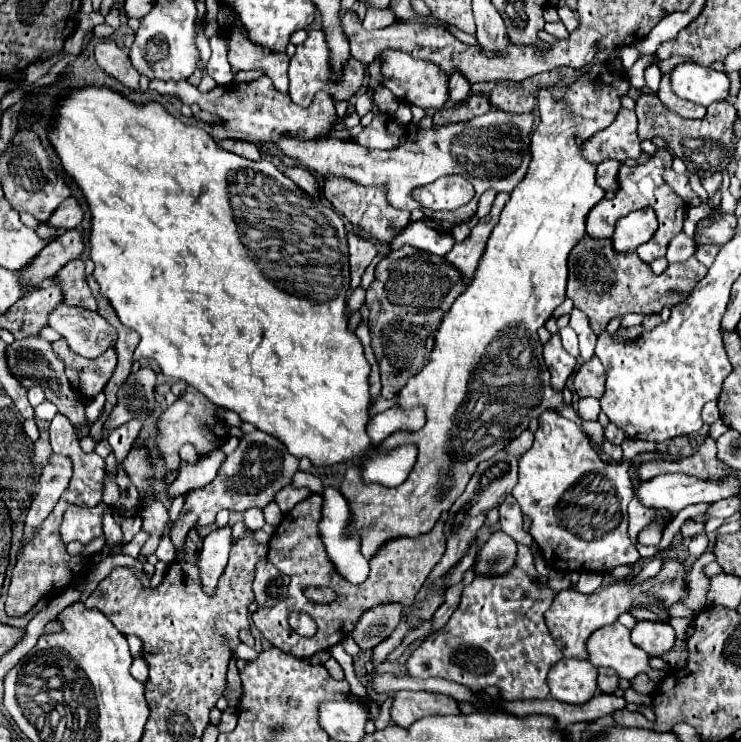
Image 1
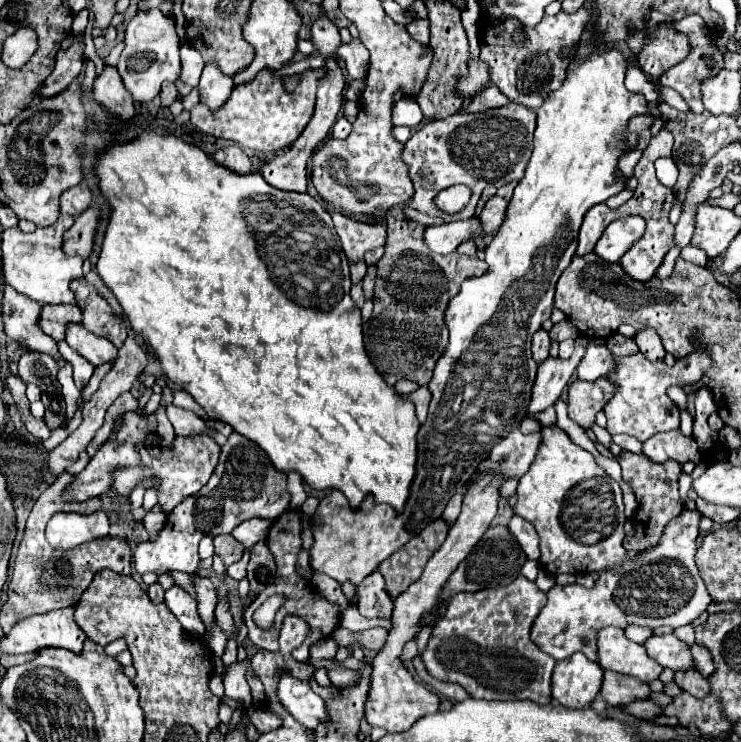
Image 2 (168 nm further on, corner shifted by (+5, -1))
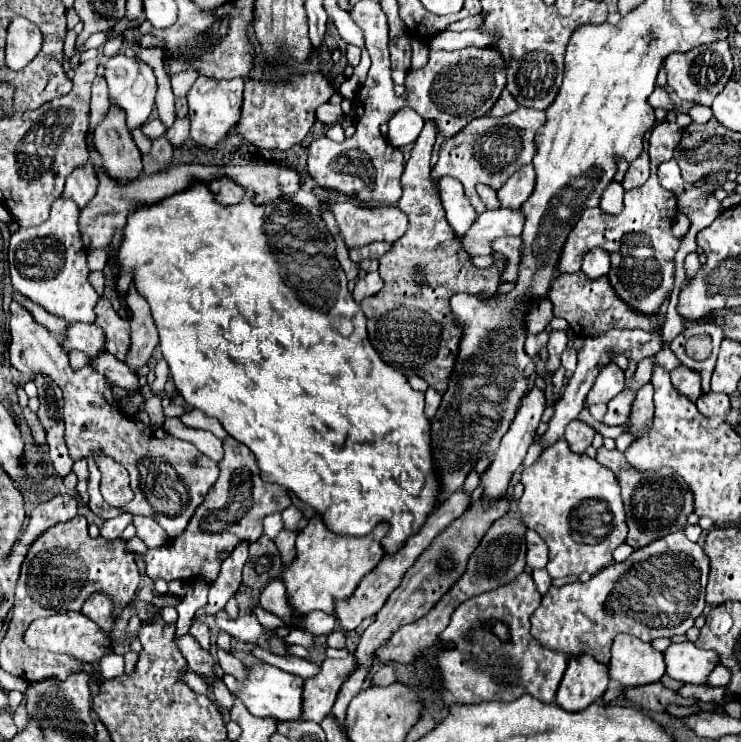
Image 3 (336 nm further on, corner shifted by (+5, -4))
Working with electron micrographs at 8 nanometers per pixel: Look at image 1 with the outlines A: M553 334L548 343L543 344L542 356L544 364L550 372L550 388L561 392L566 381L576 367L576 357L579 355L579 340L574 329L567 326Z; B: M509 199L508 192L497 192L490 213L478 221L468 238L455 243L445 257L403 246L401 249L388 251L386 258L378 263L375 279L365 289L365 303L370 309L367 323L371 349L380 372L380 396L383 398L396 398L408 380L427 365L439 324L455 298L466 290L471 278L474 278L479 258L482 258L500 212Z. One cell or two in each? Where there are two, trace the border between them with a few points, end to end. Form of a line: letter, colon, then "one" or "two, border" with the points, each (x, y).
A: two, border (558, 333), (561, 346), (575, 357)
B: two, border (444, 258), (457, 270), (468, 282)

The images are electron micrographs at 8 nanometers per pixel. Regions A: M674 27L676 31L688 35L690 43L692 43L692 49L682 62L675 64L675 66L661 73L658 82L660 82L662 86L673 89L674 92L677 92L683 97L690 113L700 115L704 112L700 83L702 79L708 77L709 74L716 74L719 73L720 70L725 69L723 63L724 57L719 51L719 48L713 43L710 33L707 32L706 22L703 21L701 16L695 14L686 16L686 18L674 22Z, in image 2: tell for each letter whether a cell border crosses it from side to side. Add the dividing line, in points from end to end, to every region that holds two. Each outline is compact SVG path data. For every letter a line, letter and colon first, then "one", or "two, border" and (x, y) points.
A: one

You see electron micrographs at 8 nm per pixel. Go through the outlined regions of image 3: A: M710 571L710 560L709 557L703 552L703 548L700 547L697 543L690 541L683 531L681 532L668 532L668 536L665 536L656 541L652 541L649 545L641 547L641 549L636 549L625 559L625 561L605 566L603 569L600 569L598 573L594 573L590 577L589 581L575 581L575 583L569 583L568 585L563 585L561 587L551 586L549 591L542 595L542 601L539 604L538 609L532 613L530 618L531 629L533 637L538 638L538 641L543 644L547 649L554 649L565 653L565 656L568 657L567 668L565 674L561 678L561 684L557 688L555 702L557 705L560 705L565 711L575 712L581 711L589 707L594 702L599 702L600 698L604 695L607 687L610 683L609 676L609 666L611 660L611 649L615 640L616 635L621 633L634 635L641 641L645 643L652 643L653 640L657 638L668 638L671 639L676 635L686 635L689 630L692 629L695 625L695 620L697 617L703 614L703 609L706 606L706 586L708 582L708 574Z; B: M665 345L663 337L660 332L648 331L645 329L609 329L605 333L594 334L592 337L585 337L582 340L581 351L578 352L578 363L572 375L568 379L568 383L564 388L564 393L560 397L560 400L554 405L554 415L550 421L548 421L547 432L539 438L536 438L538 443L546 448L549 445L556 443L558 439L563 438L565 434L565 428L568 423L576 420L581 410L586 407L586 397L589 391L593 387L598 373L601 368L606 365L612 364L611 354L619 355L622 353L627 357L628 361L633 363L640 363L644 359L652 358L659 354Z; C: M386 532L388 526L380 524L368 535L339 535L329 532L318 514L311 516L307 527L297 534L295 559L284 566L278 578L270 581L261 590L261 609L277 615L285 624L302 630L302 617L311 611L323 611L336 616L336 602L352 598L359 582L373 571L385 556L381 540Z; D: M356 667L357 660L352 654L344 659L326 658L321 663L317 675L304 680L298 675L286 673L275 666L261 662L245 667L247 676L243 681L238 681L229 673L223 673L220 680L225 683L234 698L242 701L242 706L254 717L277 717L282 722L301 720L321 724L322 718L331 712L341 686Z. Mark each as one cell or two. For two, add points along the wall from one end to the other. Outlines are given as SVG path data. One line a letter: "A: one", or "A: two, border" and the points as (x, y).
A: two, border (568, 658), (587, 653), (607, 665)
B: one
C: two, border (278, 577), (284, 585), (286, 602), (297, 619), (289, 624)
D: two, border (304, 680), (301, 689), (298, 719)

